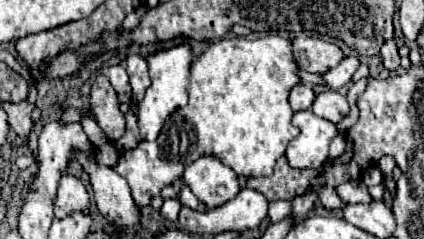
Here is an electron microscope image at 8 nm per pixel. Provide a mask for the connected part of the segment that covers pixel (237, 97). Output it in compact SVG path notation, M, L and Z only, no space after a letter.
M282 36L264 38L224 38L208 46L208 50L192 62L188 104L168 116L160 136L154 142L140 142L128 154L122 152L114 170L130 184L132 198L138 208L150 204L152 196L182 176L182 170L202 154L216 154L238 176L266 176L272 174L276 160L286 152L288 144L300 134L292 124L292 108L288 104L290 90L300 82L298 64L292 54L292 42Z

